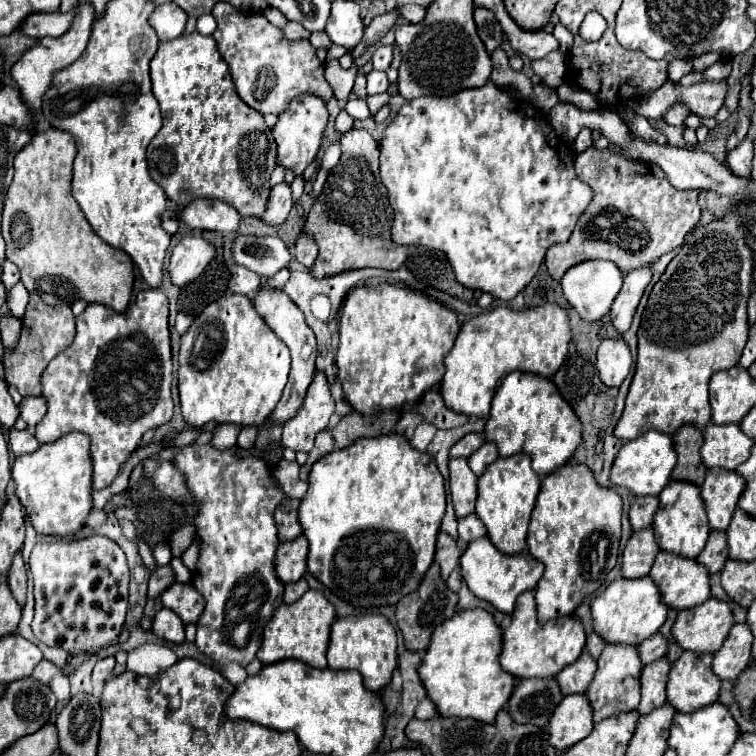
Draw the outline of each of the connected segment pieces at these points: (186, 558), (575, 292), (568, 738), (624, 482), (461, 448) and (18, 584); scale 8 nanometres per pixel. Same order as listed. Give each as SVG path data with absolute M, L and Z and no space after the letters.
M194 542L194 544L182 554L182 562L184 562L184 566L186 566L190 572L194 570L196 560L198 560L198 542Z
M586 260L580 262L572 268L566 270L566 274L562 276L562 290L566 300L570 302L570 306L588 322L592 320L600 320L606 312L610 312L610 306L614 302L614 298L618 296L622 282L620 282L622 272L618 270L618 266L614 262L608 260Z
M568 694L550 716L550 744L560 752L580 742L594 726L594 710L586 694Z
M650 430L644 432L644 436L638 436L636 440L630 440L620 448L610 472L610 480L618 486L628 488L636 496L658 496L670 482L674 466L676 466L676 452L672 436L658 430Z
M466 434L462 440L458 440L458 442L452 446L450 456L452 456L452 458L468 458L468 456L472 456L482 444L484 444L484 436L482 436L482 434Z
M20 550L14 554L14 560L10 564L8 584L10 584L10 590L12 590L14 598L18 600L18 604L24 606L24 602L26 602L26 568L24 568Z

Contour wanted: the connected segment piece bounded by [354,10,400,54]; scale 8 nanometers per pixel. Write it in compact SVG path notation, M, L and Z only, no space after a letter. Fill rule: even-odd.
M392 10L392 12L386 12L386 14L382 14L382 16L376 16L366 28L364 28L364 38L362 38L362 42L354 48L354 54L360 54L364 48L368 48L370 44L376 44L394 24L396 24L396 18L398 18L400 14L396 12L396 10Z

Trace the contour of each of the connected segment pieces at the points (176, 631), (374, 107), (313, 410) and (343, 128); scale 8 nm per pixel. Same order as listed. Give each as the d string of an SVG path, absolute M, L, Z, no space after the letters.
M166 608L156 612L154 622L152 622L152 632L158 638L166 640L166 642L174 642L174 644L184 642L184 624L182 624L182 620L172 610L166 610Z
M384 92L384 94L378 94L378 96L367 96L367 104L368 108L370 108L370 112L372 112L372 116L384 106L384 104L388 104L390 102L390 94L388 92Z
M322 370L314 372L314 378L308 386L302 408L296 412L294 420L284 422L282 446L294 452L310 452L318 432L328 428L328 420L334 414L334 398L330 394L326 376Z
M342 110L336 118L336 130L338 132L348 132L348 130L352 130L352 126L354 126L354 118L346 110Z

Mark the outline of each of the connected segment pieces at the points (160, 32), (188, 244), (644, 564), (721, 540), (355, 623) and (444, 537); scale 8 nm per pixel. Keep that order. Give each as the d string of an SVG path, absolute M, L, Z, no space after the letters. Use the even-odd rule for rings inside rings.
M166 2L166 4L158 6L150 14L148 20L150 20L150 26L156 30L158 40L160 42L168 42L168 40L174 40L174 38L182 36L188 16L184 14L184 10L178 4Z
M184 236L172 250L170 258L170 278L176 286L184 286L198 278L204 268L214 260L216 248L200 236Z
M642 528L634 532L622 554L622 576L624 578L642 578L648 576L654 556L660 552L654 538L654 528Z
M710 532L710 538L706 542L706 548L702 550L702 554L696 558L698 562L702 562L710 574L720 572L724 568L724 562L728 560L728 542L726 542L726 532Z
M358 614L336 618L330 630L328 666L336 670L358 670L364 678L364 686L372 692L380 692L392 680L396 668L396 630L382 614Z
M440 532L438 542L436 542L436 564L440 564L444 580L460 564L460 556L462 556L462 550L458 548L456 540L450 534Z

